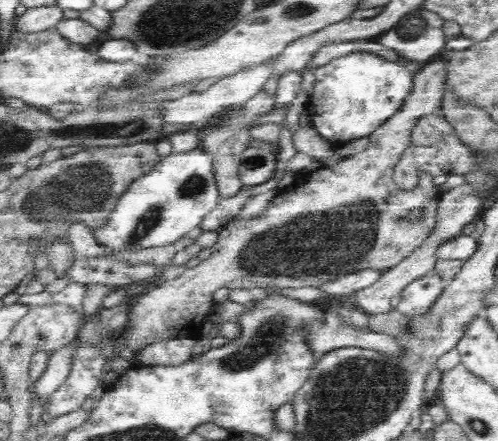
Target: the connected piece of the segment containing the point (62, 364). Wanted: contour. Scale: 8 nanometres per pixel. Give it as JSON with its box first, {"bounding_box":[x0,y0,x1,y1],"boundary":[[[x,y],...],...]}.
{"bounding_box":[38,340,77,411],"boundary":[[[77,340],[68,343],[59,349],[56,349],[48,359],[47,367],[44,374],[41,375],[38,394],[41,405],[41,411],[50,395],[67,379],[69,375],[69,367],[71,367],[71,359],[73,353],[77,351]]]}

